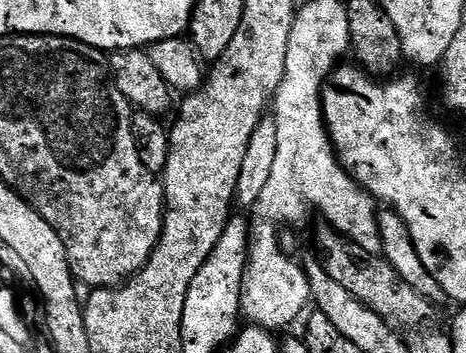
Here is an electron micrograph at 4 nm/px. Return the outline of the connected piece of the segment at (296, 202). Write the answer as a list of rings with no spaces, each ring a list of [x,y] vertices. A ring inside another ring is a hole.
[[[295,18],[293,28],[289,32],[289,52],[285,60],[285,76],[281,80],[279,90],[273,99],[273,117],[277,124],[277,160],[273,163],[273,176],[269,176],[269,184],[258,196],[258,200],[251,208],[249,226],[249,254],[247,258],[246,272],[244,274],[243,292],[241,296],[241,312],[244,319],[252,325],[259,325],[271,330],[285,328],[293,323],[310,303],[311,289],[309,288],[306,271],[291,259],[291,256],[283,250],[278,243],[279,224],[285,222],[303,222],[310,212],[311,206],[323,213],[322,217],[330,222],[336,230],[340,230],[346,238],[352,238],[357,244],[361,244],[366,250],[378,251],[379,234],[381,236],[382,253],[389,259],[398,274],[410,284],[415,291],[421,292],[433,304],[446,301],[446,294],[436,280],[429,275],[421,258],[417,254],[416,246],[412,242],[408,226],[401,220],[398,213],[391,208],[381,210],[379,222],[375,219],[376,199],[371,196],[354,178],[348,174],[342,162],[339,161],[335,147],[331,144],[331,136],[327,133],[327,123],[317,121],[317,86],[326,83],[331,76],[331,71],[340,65],[343,53],[348,53],[351,37],[349,32],[335,34],[335,42],[327,38],[323,46],[315,46],[319,42],[319,34],[311,34],[311,18]],[[315,130],[321,134],[315,142]]]

